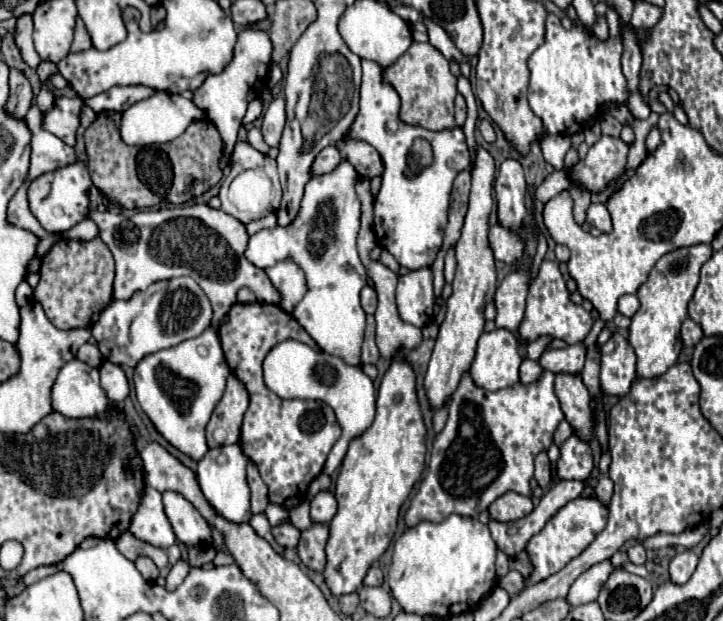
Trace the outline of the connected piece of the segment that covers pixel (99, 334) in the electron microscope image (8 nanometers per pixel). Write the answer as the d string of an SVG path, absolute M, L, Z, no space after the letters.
M174 277L168 281L152 283L144 293L138 291L128 301L112 301L100 313L98 323L92 327L92 335L98 343L98 349L104 359L108 359L116 365L126 363L130 367L136 367L136 363L150 353L174 347L190 337L198 337L206 327L210 327L210 323L212 323L212 305L210 305L208 297L204 295L204 291L200 289L200 285L192 277Z

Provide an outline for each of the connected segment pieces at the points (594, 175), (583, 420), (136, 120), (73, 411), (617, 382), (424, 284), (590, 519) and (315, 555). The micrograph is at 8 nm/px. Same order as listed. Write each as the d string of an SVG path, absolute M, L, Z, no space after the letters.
M602 135L590 149L586 159L576 163L576 183L590 193L604 191L606 185L626 171L630 145L620 137Z
M556 373L554 389L556 389L556 397L560 399L566 421L572 425L576 435L590 441L592 429L594 429L594 419L592 419L590 405L588 405L590 395L588 395L586 385L582 383L582 377Z
M156 91L156 95L150 95L148 99L142 99L140 103L134 103L122 113L120 123L120 135L128 145L150 145L150 143L168 143L182 135L186 127L196 121L204 119L206 113L196 107L190 99L184 99L178 93L164 93Z
M80 359L68 361L52 385L52 409L74 419L104 415L110 401L100 387L98 369Z
M612 333L612 337L600 347L600 383L608 395L622 397L636 381L636 355L626 337Z
M422 267L420 271L410 271L400 275L396 289L396 303L402 321L416 327L432 321L434 311L434 289L432 289L432 271Z
M578 497L560 507L560 511L544 525L544 529L538 535L534 535L526 545L526 553L532 563L532 573L526 577L526 583L528 585L538 583L546 577L546 569L562 569L572 557L578 557L606 527L606 521L608 521L608 509L596 497Z
M314 523L310 529L302 531L302 537L298 543L298 555L300 555L300 561L308 569L318 571L318 573L324 571L324 567L326 567L326 553L324 553L326 541L328 541L328 525Z

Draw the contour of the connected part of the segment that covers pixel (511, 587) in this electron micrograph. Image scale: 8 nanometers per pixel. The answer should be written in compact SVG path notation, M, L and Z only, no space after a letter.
M510 571L506 577L500 579L498 585L500 585L502 589L506 589L510 597L514 597L516 593L520 593L520 591L526 587L526 585L524 585L524 577L522 577L518 571Z

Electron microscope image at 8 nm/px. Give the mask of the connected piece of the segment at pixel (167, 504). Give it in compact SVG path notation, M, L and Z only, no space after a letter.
M166 491L162 493L164 499L164 511L172 523L176 541L192 547L200 543L212 545L212 529L208 521L198 513L198 509L184 499L180 493Z

